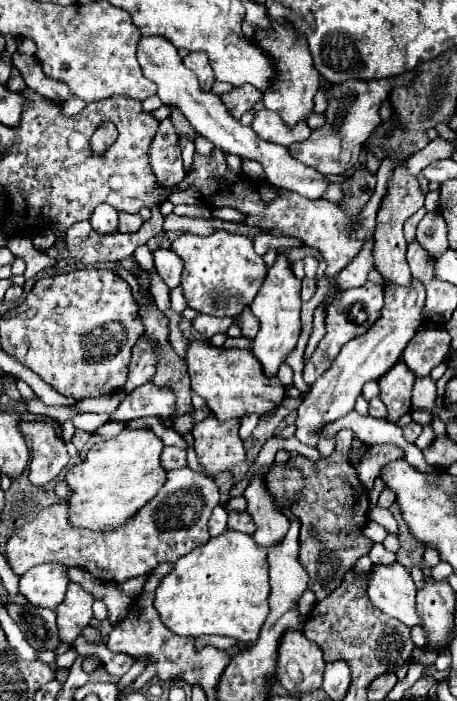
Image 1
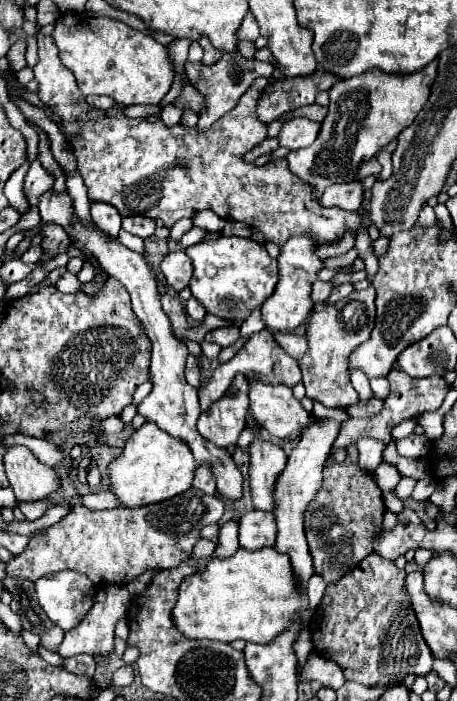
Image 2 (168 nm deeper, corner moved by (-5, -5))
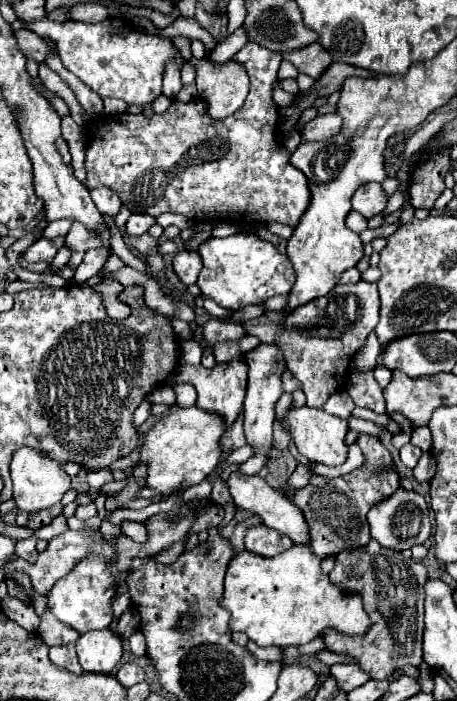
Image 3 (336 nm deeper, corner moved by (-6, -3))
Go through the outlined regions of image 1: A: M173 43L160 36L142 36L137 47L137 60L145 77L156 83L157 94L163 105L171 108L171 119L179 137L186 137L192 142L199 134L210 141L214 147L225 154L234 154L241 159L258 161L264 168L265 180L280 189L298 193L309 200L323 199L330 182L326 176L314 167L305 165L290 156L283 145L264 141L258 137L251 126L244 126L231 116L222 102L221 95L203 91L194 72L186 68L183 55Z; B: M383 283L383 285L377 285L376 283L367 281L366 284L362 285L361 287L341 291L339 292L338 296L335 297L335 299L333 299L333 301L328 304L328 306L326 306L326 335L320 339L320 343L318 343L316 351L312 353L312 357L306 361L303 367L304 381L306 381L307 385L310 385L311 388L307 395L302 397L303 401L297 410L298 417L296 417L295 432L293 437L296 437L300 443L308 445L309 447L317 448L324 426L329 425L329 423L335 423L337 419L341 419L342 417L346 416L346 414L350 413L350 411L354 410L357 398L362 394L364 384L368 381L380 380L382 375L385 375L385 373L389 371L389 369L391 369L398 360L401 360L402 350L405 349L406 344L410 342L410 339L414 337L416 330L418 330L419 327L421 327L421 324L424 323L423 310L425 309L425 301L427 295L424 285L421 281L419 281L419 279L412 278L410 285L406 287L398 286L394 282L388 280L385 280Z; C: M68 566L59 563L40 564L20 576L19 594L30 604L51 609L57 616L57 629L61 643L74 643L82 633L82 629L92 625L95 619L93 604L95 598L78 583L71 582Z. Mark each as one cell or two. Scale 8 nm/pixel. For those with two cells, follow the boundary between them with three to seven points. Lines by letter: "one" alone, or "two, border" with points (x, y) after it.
A: two, border (171, 108), (174, 107), (198, 133)
B: two, border (383, 285), (380, 316), (362, 334), (350, 339), (337, 352), (331, 364), (311, 386)
C: two, border (71, 582), (67, 586), (64, 598), (55, 610)

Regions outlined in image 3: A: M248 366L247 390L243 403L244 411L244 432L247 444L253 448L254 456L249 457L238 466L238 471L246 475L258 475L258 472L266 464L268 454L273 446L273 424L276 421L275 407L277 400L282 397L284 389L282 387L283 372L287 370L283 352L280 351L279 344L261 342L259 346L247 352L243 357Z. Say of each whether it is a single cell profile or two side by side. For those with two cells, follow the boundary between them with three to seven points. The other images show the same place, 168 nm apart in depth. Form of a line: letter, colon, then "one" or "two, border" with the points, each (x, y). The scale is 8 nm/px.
A: one

